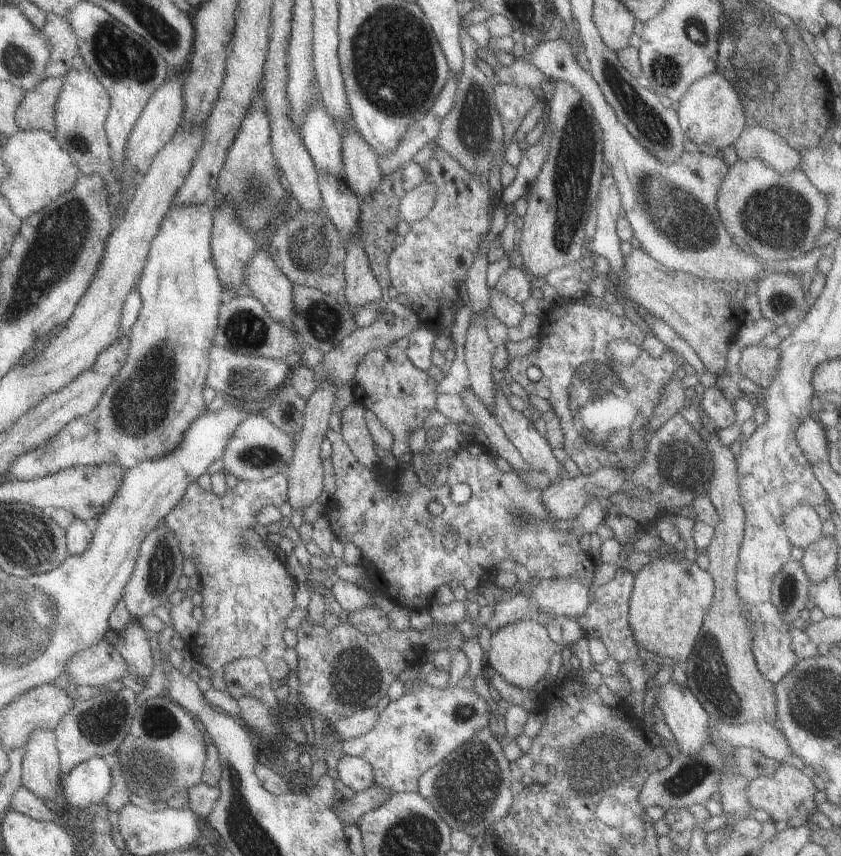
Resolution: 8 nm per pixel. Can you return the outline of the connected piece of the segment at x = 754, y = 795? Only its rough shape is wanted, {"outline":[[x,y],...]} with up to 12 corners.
{"outline":[[787,763],[745,787],[772,822],[816,810],[811,778]]}

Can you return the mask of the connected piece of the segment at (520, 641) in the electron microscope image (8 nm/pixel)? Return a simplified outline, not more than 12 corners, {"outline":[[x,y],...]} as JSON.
{"outline":[[518,620],[492,633],[485,665],[533,689],[563,648],[544,625]]}

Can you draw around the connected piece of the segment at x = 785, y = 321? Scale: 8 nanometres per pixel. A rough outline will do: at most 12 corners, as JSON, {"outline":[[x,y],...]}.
{"outline":[[770,273],[757,280],[762,317],[776,327],[806,317],[799,276]]}

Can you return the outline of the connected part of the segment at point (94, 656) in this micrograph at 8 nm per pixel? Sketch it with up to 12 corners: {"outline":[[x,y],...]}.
{"outline":[[104,639],[65,664],[68,684],[106,687],[134,678]]}

